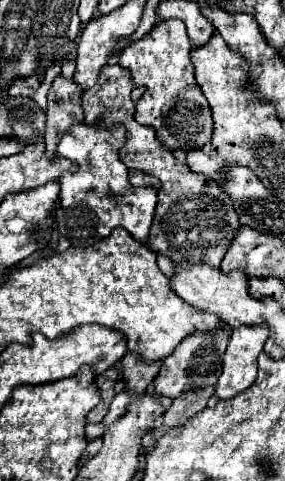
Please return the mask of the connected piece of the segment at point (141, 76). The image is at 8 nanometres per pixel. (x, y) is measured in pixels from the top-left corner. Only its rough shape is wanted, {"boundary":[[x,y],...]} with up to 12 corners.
{"boundary":[[179,19],[119,53],[145,93],[135,121],[169,149],[211,141]]}

